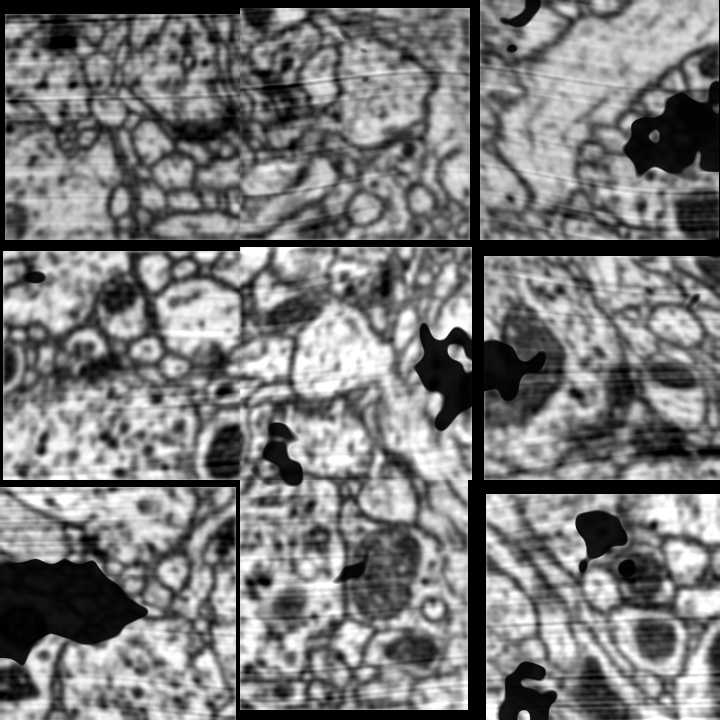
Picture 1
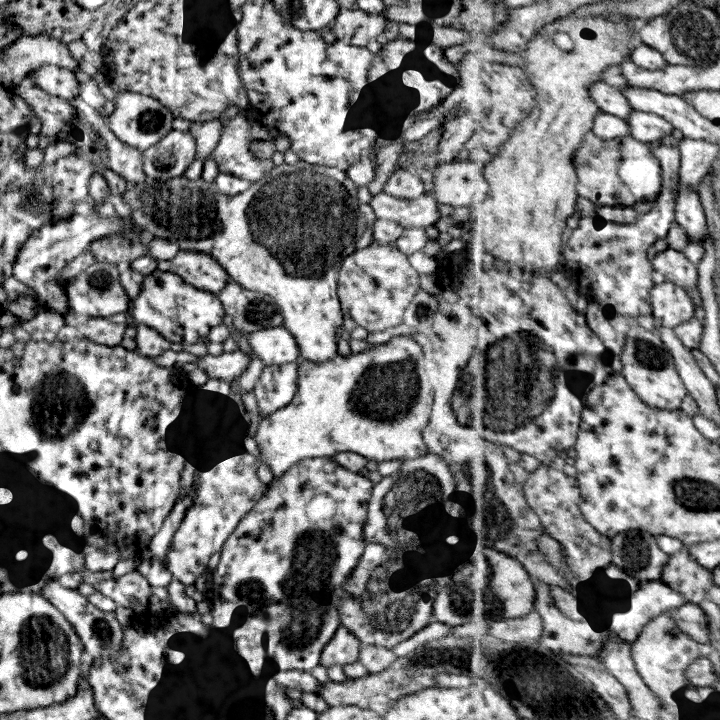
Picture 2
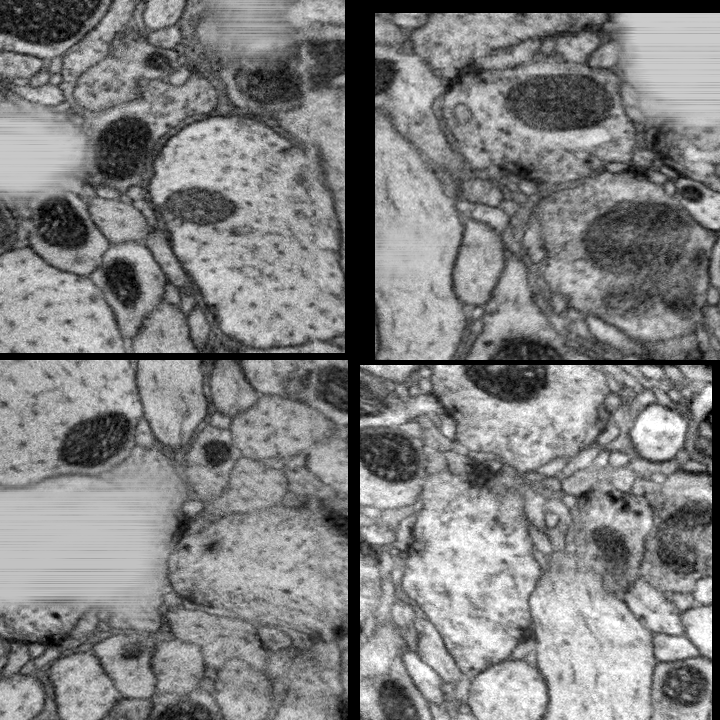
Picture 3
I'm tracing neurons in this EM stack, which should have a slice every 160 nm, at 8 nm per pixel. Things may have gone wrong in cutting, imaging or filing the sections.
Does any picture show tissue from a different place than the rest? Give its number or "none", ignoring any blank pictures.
3

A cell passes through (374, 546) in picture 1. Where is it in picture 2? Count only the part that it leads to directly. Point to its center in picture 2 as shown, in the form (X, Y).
(389, 597)

